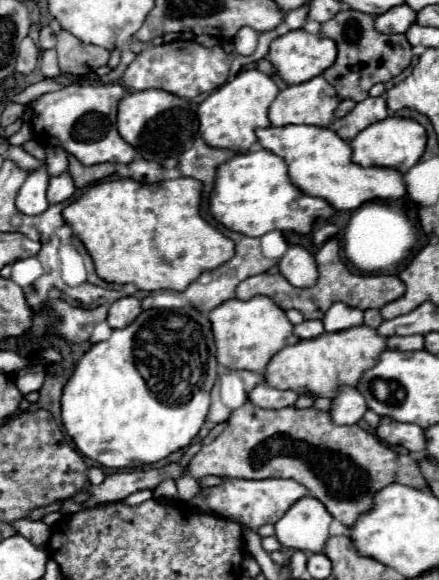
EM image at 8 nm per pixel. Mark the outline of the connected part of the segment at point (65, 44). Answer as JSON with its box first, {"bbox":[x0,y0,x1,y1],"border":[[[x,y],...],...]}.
{"bbox":[55,29,109,75],"border":[[[63,29],[57,33],[55,51],[59,55],[61,71],[71,73],[71,75],[85,75],[85,73],[97,71],[99,67],[107,65],[107,61],[109,61],[107,49],[101,49],[95,45],[85,45],[75,35],[71,35],[69,31],[63,31]]]}

